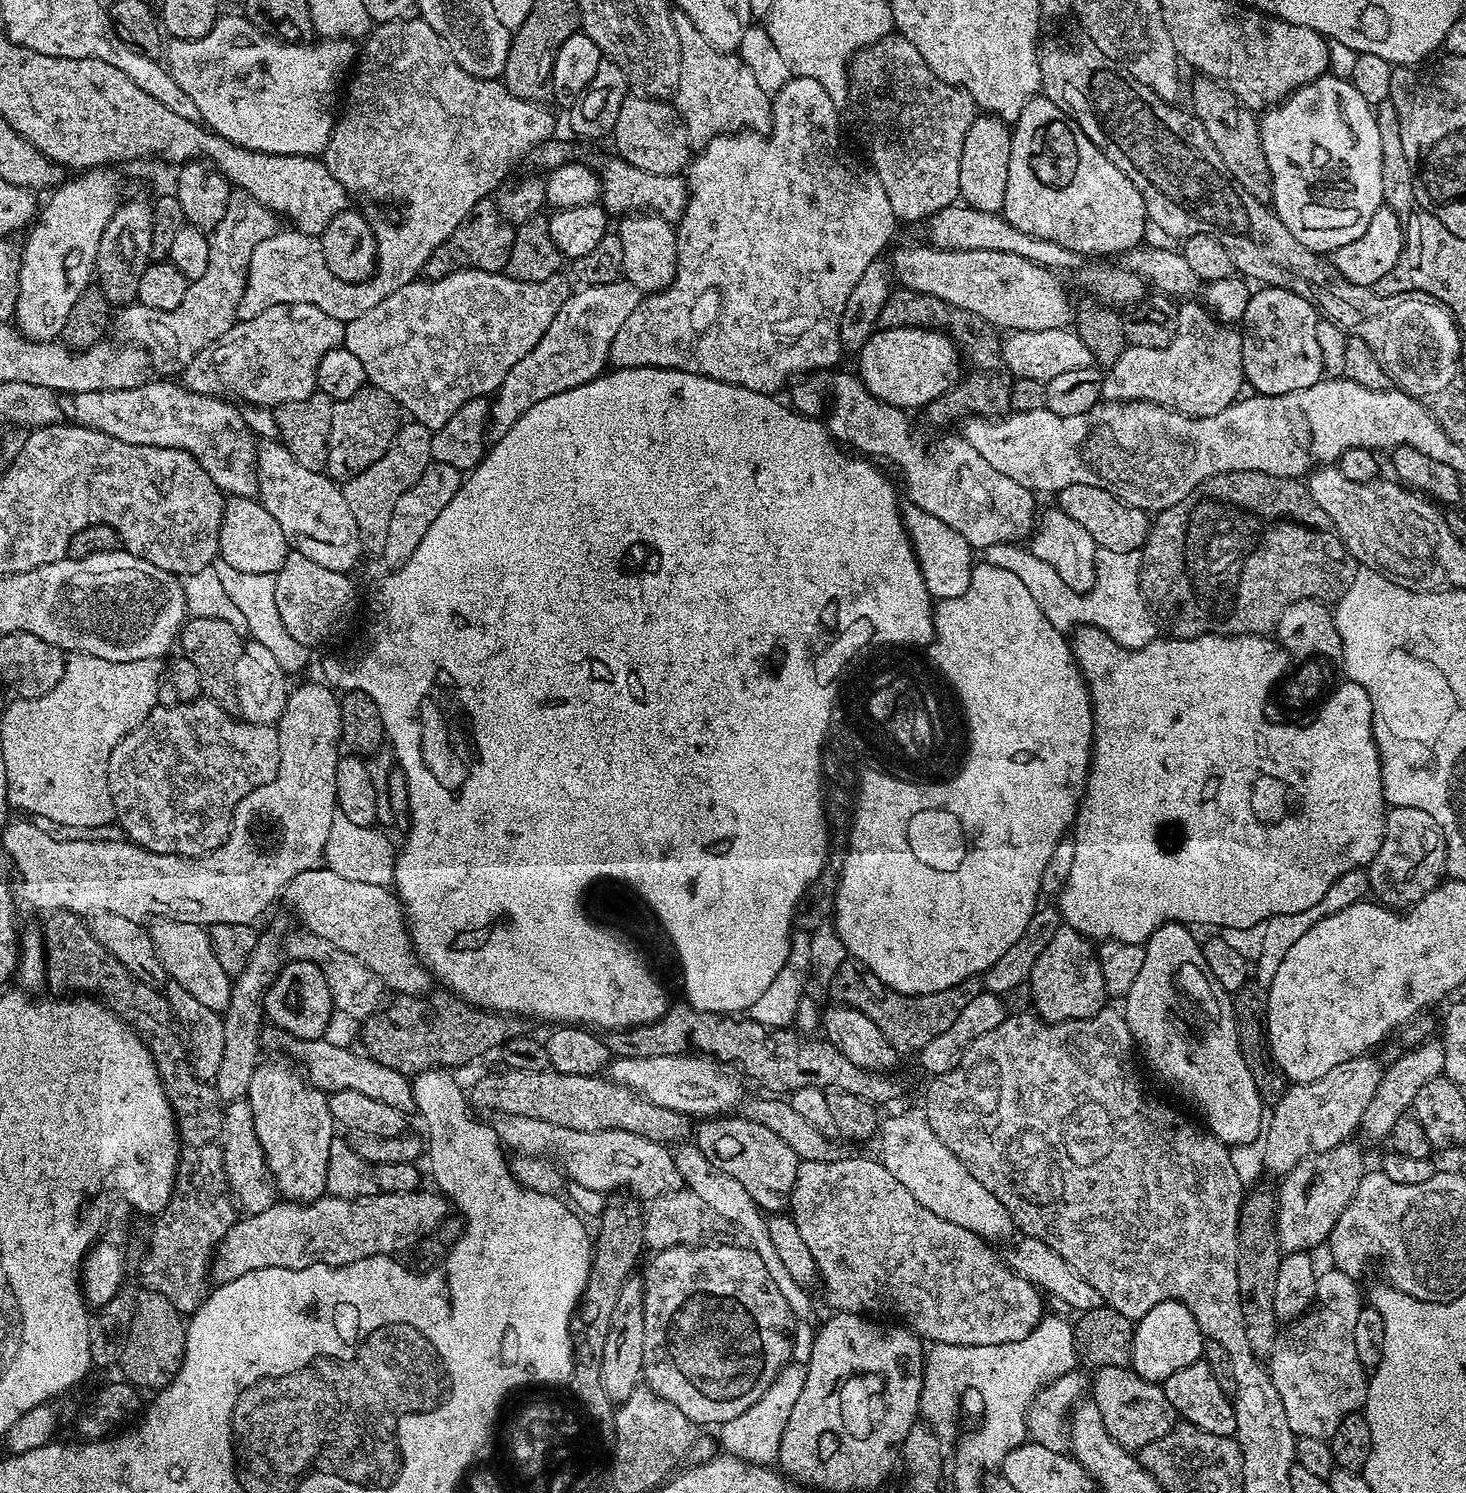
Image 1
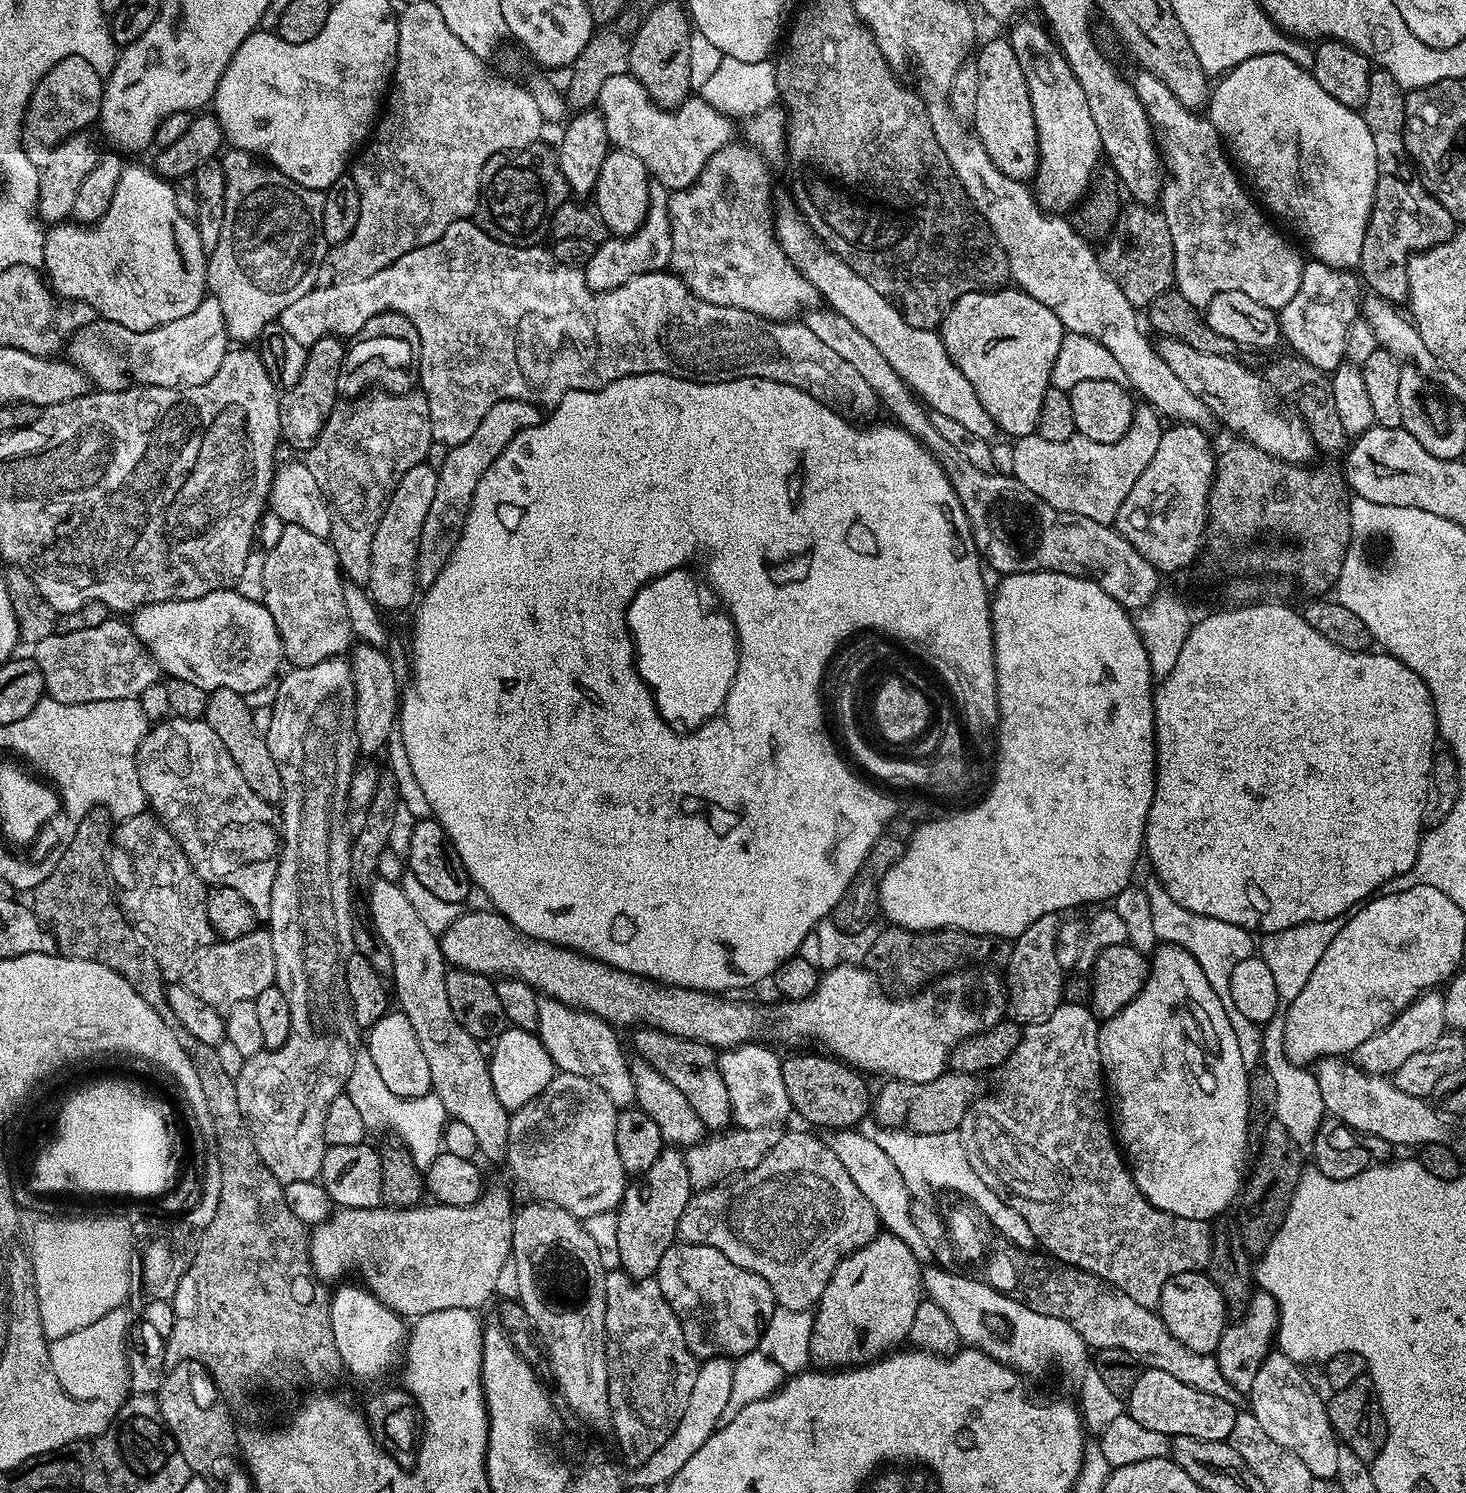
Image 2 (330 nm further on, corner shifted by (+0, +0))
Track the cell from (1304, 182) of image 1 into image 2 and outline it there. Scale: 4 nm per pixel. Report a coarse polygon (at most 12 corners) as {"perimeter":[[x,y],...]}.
{"perimeter":[[1258,54],[1206,105],[1311,259],[1355,269],[1378,178],[1357,109]]}

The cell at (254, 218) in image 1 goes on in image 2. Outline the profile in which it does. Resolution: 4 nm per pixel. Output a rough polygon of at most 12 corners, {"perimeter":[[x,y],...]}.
{"perimeter":[[228,150],[207,291],[252,342],[317,283],[324,192]]}

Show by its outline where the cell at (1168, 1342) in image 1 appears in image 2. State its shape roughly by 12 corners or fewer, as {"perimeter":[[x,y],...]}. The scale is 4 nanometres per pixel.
{"perimeter":[[1204,1272],[1168,1277],[1158,1313],[1190,1350],[1215,1353],[1226,1327]]}

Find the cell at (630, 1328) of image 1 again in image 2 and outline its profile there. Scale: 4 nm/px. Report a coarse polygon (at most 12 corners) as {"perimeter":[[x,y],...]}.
{"perimeter":[[665,1147],[624,1189],[619,1267],[655,1277],[694,1195]]}

